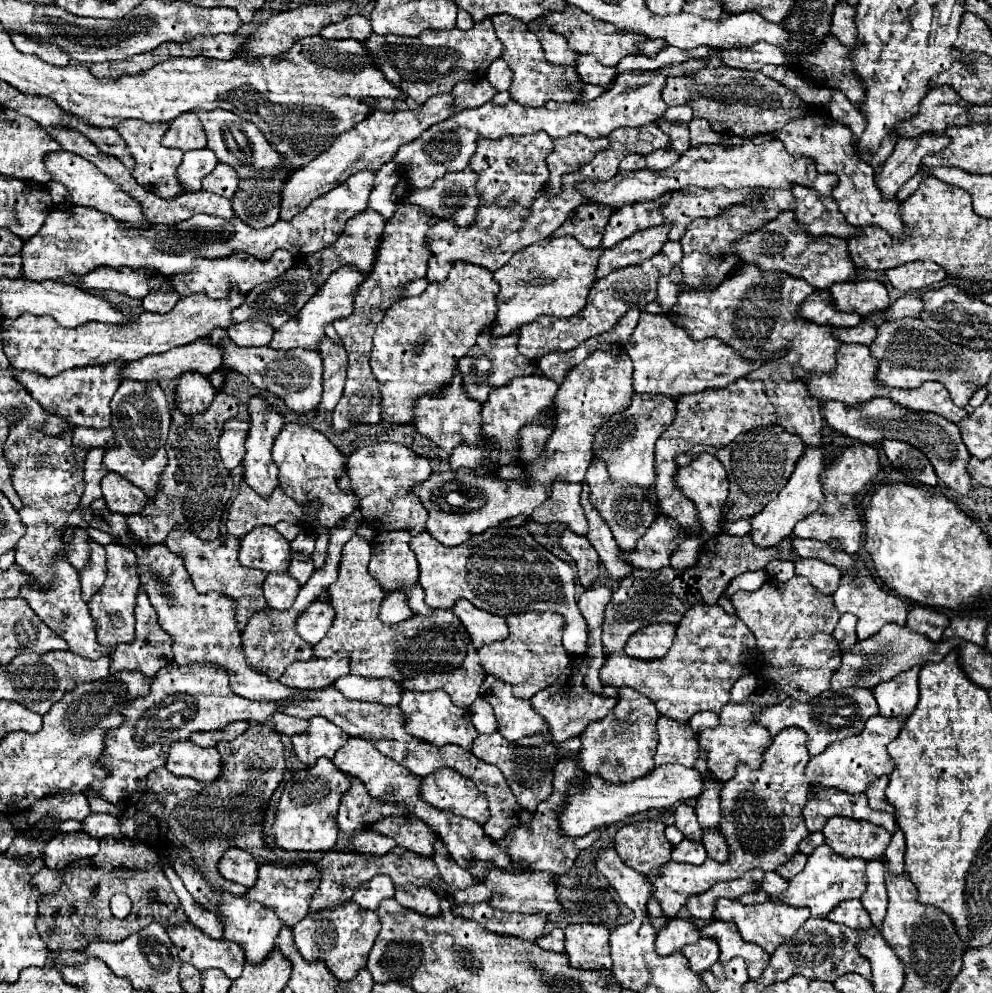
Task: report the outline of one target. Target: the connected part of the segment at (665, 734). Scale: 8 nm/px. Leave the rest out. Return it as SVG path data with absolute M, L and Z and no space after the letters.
M659 717L657 721L657 753L655 765L679 763L685 767L693 767L699 759L699 743L697 735L691 731L687 723L679 723L675 719Z

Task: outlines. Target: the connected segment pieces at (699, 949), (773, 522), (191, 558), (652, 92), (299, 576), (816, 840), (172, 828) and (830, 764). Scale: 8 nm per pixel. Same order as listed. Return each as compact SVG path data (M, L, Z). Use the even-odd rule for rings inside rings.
M701 937L693 945L685 945L681 951L687 957L691 971L695 971L695 973L703 973L703 969L709 969L719 959L717 943L707 937Z
M819 445L819 447L807 447L805 453L799 457L797 465L795 465L795 471L791 473L787 485L779 491L777 499L767 503L763 507L763 511L759 515L755 515L751 519L753 523L753 541L759 545L759 547L773 547L777 545L783 537L791 535L793 533L793 527L799 519L807 517L809 513L813 513L815 509L819 509L819 505L823 503L823 491L821 491L821 473L823 469L827 467L827 461L829 461L829 453L827 453L827 445Z
M179 527L169 533L165 545L169 547L169 551L185 557L187 571L191 573L195 589L199 593L217 591L217 593L223 593L223 595L229 595L235 599L237 623L239 623L241 631L243 631L247 619L255 611L267 607L265 597L263 597L263 589L261 589L263 581L265 581L265 573L259 569L247 569L247 567L239 565L239 541L233 535L219 535L215 541L201 541L185 527Z
M711 49L709 57L705 59L691 57L683 63L675 63L665 69L661 67L655 71L623 71L615 79L613 87L609 87L597 99L583 105L549 101L539 109L527 109L515 101L509 101L503 107L495 103L485 103L475 109L465 109L461 113L451 115L447 121L441 121L439 125L431 125L431 129L427 129L427 133L423 133L419 141L401 145L393 161L399 163L399 171L403 173L403 177L407 177L407 181L413 187L427 189L447 173L457 173L467 167L469 157L475 153L477 135L483 135L487 139L497 139L503 135L529 135L529 133L545 131L551 137L567 137L571 133L583 133L591 139L607 137L619 127L639 127L659 119L663 115L663 99L661 99L663 81L671 75L697 73L703 67L723 67L721 49Z
M293 557L287 573L291 573L291 577L295 577L299 581L299 585L305 585L307 579L313 575L313 571L315 571L315 567L313 567L311 557Z
M809 833L809 837L805 841L801 841L799 851L805 855L811 855L819 845L823 845L823 833Z
M251 725L239 739L217 745L223 751L223 773L213 785L201 785L191 781L189 777L175 777L167 767L159 767L149 773L147 793L155 793L159 801L163 801L165 821L167 821L167 841L173 851L189 853L197 865L185 864L175 855L173 869L183 879L187 891L193 899L211 911L219 909L219 897L223 891L237 893L237 885L225 881L221 873L217 873L217 861L221 853L229 847L241 847L251 851L255 857L263 855L265 859L275 859L275 855L265 849L261 821L267 809L267 803L281 783L283 777L253 777L265 769L279 769L285 771L285 757L283 757L283 741L281 735L271 725ZM251 775L251 777L249 777ZM205 793L205 795L197 795Z
M881 715L869 717L865 723L865 729L855 735L855 737L847 737L831 747L827 747L823 751L823 755L815 755L809 759L807 769L805 769L805 777L807 783L817 787L837 787L841 791L847 793L865 793L867 785L871 785L871 781L877 781L881 775L889 775L893 771L893 761L887 755L887 743L891 739L895 739L895 735L901 731L903 721L899 719L885 719Z

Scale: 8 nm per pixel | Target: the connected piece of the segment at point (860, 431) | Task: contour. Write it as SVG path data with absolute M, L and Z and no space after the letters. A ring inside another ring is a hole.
M879 397L879 399L871 399L865 405L859 407L849 407L837 401L829 401L823 405L823 419L839 433L849 435L853 439L859 439L863 443L877 443L881 439L903 439L911 445L915 445L917 449L921 449L927 459L931 461L931 465L935 467L937 477L949 487L955 489L957 493L965 495L965 497L975 497L975 489L973 489L973 477L967 473L967 461L971 459L967 447L963 445L963 439L959 435L959 427L951 421L947 421L945 417L939 417L937 413L917 413L917 411L909 411L903 409L899 405L895 405L891 399Z

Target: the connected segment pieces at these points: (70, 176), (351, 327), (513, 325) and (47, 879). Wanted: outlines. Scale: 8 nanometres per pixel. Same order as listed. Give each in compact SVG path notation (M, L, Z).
M59 149L55 153L49 153L47 159L45 159L45 169L51 173L51 179L65 185L65 189L69 191L71 199L73 199L73 205L81 205L81 207L91 207L91 209L97 209L101 213L109 213L113 215L115 219L123 221L123 223L129 223L129 225L135 225L135 227L147 227L149 221L143 217L141 213L141 207L137 201L133 201L125 191L121 191L115 183L111 183L93 163L89 163L87 159L71 153L71 151L65 151L65 149Z
M399 203L395 215L387 221L385 233L381 239L381 247L377 251L375 267L369 275L369 279L359 285L353 313L341 321L335 321L333 327L339 333L343 347L349 355L349 371L347 371L347 383L343 397L339 399L337 407L333 409L333 423L331 427L339 433L357 427L357 425L371 425L381 421L381 409L379 409L379 387L369 367L369 353L371 353L371 335L377 323L381 323L385 311L397 301L399 291L413 279L425 277L427 273L427 261L429 261L429 249L427 249L427 229L435 223L435 215L427 213L419 205L411 203Z
M571 235L551 237L547 241L539 241L529 247L519 249L511 259L503 265L503 269L495 271L493 277L501 285L497 295L497 319L491 329L491 337L503 337L511 331L517 331L521 325L533 323L541 315L551 317L573 317L585 307L587 293L595 283L595 267L601 255L601 249L585 249Z
M43 867L33 879L31 879L33 885L39 887L41 893L55 893L55 889L61 885L61 873L59 871L53 871L49 867Z

